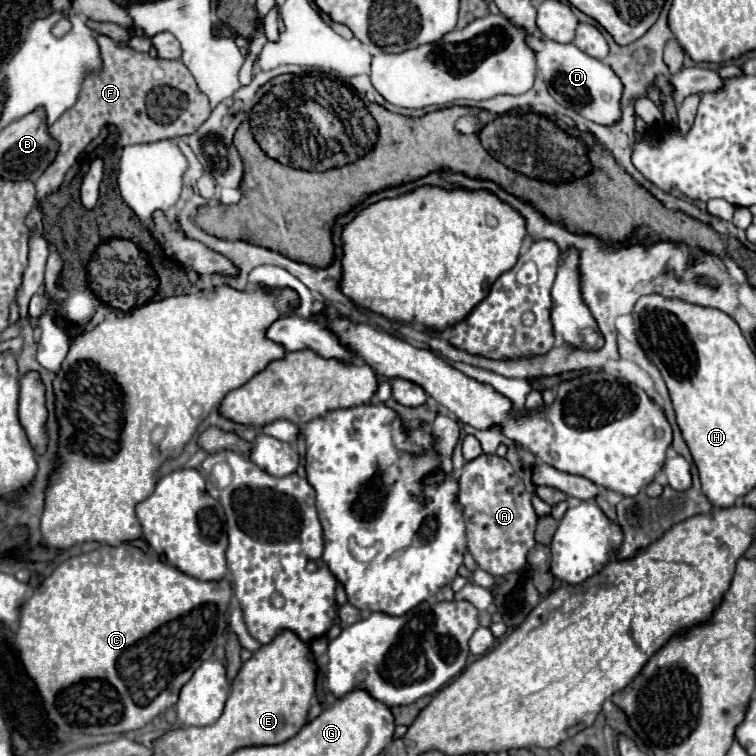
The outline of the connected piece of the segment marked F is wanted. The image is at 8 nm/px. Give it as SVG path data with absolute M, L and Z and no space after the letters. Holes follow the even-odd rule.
M97 36L97 42L101 46L101 58L103 58L103 68L99 74L87 76L83 82L81 96L73 108L69 108L55 124L49 126L49 136L53 136L59 142L57 156L53 164L41 174L41 178L35 182L37 186L37 198L45 198L49 192L55 192L63 178L65 172L75 164L77 156L85 150L85 146L99 136L103 126L117 126L119 132L123 132L123 138L127 136L127 144L143 144L143 142L157 142L165 138L177 138L177 136L189 136L193 134L211 114L211 106L207 100L207 110L205 110L205 94L197 88L191 72L185 68L181 60L159 60L151 58L147 52L137 52L129 48L127 44L117 44L115 40L107 36ZM153 86L183 86L183 92L189 98L187 110L167 126L155 124L145 112L145 100L143 94Z

